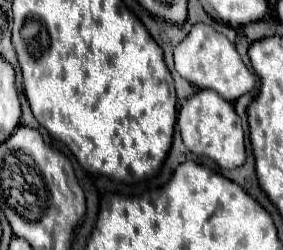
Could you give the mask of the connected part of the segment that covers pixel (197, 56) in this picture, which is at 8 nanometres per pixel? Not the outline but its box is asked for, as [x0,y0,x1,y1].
[174,24,256,102]

